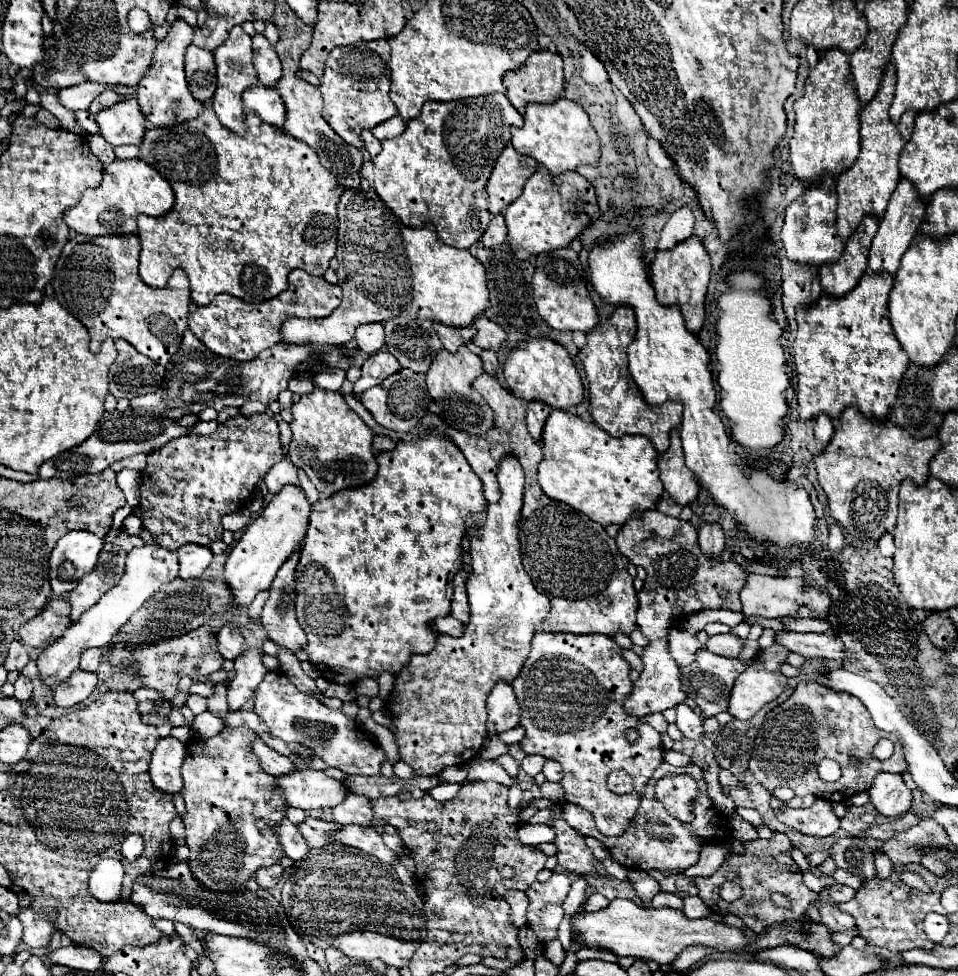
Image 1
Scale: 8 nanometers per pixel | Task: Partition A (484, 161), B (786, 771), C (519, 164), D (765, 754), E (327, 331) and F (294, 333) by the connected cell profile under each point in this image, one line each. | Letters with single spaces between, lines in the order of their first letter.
A
B D
C
E F

